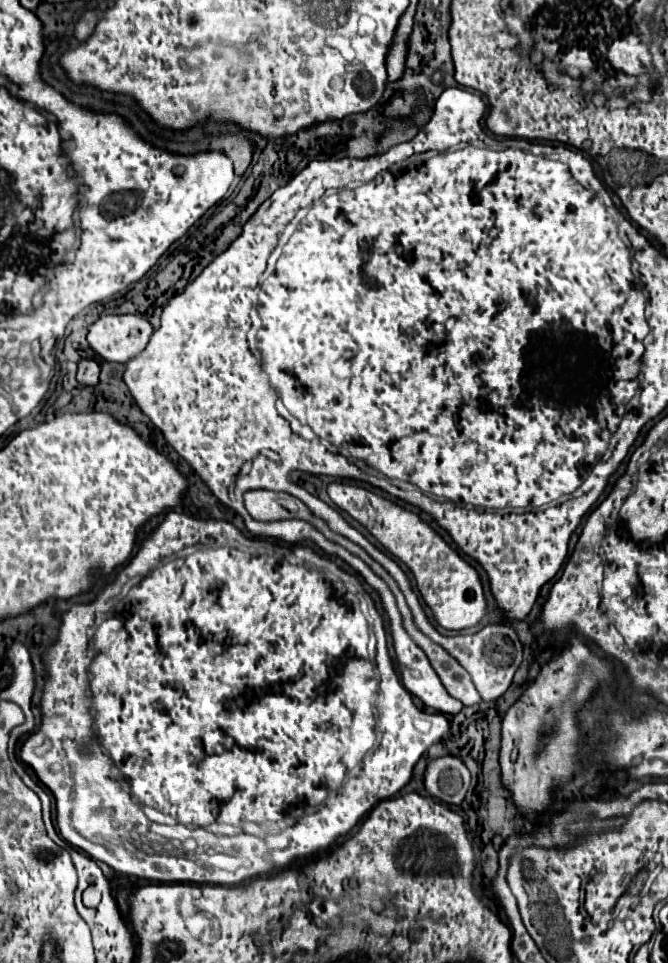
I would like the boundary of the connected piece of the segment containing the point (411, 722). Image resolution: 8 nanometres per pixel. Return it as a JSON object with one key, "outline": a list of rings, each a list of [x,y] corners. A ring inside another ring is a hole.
{"outline":[[[170,512],[166,514],[164,522],[146,538],[146,542],[142,542],[142,548],[138,550],[138,554],[130,560],[128,566],[124,566],[124,572],[120,572],[114,580],[114,584],[110,584],[108,588],[104,588],[102,594],[98,594],[96,599],[90,604],[78,604],[74,606],[74,610],[66,612],[62,616],[62,626],[60,626],[60,674],[54,674],[54,664],[52,664],[52,656],[46,658],[46,666],[48,666],[48,682],[44,686],[44,696],[42,696],[42,724],[40,728],[30,734],[30,738],[24,742],[22,750],[20,750],[20,758],[22,762],[26,762],[38,776],[38,780],[50,788],[52,796],[55,800],[56,806],[56,820],[58,820],[58,828],[60,828],[60,834],[64,836],[64,840],[80,850],[84,850],[90,858],[94,860],[102,860],[106,862],[110,868],[114,868],[116,872],[122,872],[122,874],[130,874],[130,876],[138,876],[138,879],[154,880],[156,882],[179,882],[179,883],[194,883],[194,884],[218,884],[218,886],[234,886],[234,884],[244,884],[244,882],[250,882],[254,878],[260,878],[260,876],[272,876],[272,872],[278,872],[282,868],[288,868],[288,864],[296,862],[298,858],[308,858],[312,854],[324,854],[328,848],[334,846],[336,838],[340,836],[346,836],[362,816],[366,816],[378,802],[382,800],[388,800],[392,798],[400,788],[404,788],[412,776],[412,770],[414,770],[414,764],[420,760],[420,756],[432,746],[432,742],[438,742],[444,738],[444,734],[449,734],[450,724],[448,720],[442,716],[442,714],[430,714],[430,712],[424,712],[420,708],[416,708],[410,692],[402,686],[396,670],[394,670],[394,664],[392,664],[392,658],[388,654],[388,646],[386,646],[386,632],[384,632],[384,622],[382,622],[382,616],[380,612],[374,608],[374,602],[372,602],[371,596],[364,591],[360,577],[353,572],[344,572],[332,558],[325,555],[318,555],[312,552],[310,548],[306,546],[298,546],[298,550],[294,550],[294,554],[298,556],[298,562],[308,562],[308,566],[298,566],[298,564],[290,564],[286,558],[284,558],[284,552],[274,552],[274,550],[284,550],[282,546],[278,544],[270,544],[266,540],[250,540],[246,538],[250,544],[242,544],[240,548],[232,548],[228,544],[212,544],[208,540],[216,540],[216,538],[224,538],[224,536],[232,536],[234,540],[244,540],[246,536],[242,536],[232,524],[228,522],[216,522],[216,520],[194,520],[192,516],[186,516],[186,514],[178,514],[178,512]],[[186,546],[194,546],[196,550],[192,554],[188,554],[186,558],[174,558],[176,552],[182,552]],[[130,578],[140,578],[140,582],[130,590],[128,598],[124,600],[124,606],[120,608],[120,612],[116,612],[116,608],[113,605],[112,598],[120,594],[120,588],[122,588],[122,580],[130,580]],[[92,662],[90,666],[90,686],[92,686],[92,694],[90,694],[90,688],[88,688],[88,664]],[[94,720],[96,720],[97,730],[99,736],[96,739],[94,734]],[[112,762],[114,766],[120,770],[120,778],[122,778],[122,786],[120,788],[120,782],[116,782],[116,776],[112,776]]]}

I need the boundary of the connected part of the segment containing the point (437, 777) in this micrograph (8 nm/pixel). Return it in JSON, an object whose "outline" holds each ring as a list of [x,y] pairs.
{"outline":[[[458,756],[434,758],[426,766],[424,786],[434,798],[446,804],[460,804],[470,788],[470,772]]]}

